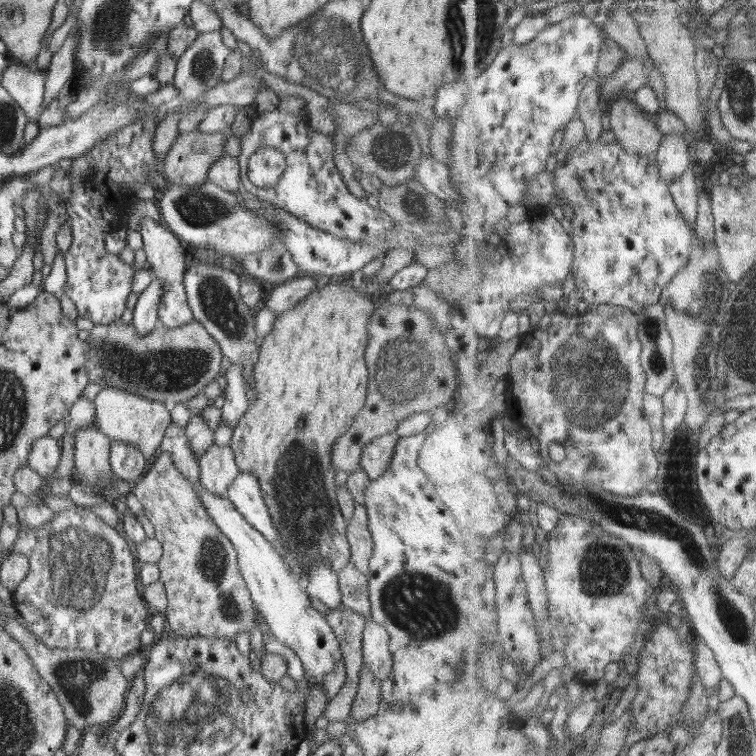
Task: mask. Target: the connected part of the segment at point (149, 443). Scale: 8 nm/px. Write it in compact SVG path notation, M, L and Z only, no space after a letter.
M103 388L93 401L95 405L95 420L93 425L109 439L131 444L140 450L144 458L160 452L161 442L168 425L172 422L171 414L162 401L142 398L126 392L126 389Z

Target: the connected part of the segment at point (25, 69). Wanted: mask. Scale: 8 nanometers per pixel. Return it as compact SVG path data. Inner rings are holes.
M11 64L2 73L1 85L25 112L28 122L38 123L47 73L26 64Z

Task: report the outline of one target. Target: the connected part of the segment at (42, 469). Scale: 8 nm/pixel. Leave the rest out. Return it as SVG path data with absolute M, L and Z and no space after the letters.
M49 435L35 440L30 448L27 466L43 478L56 473L62 455L61 448L60 441Z

